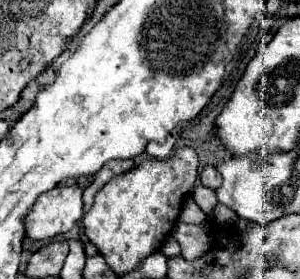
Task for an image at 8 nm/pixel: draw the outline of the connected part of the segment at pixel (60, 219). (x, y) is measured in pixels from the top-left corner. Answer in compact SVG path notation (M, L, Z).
M57 185L43 193L25 219L25 233L31 239L49 239L67 233L83 217L83 187Z

